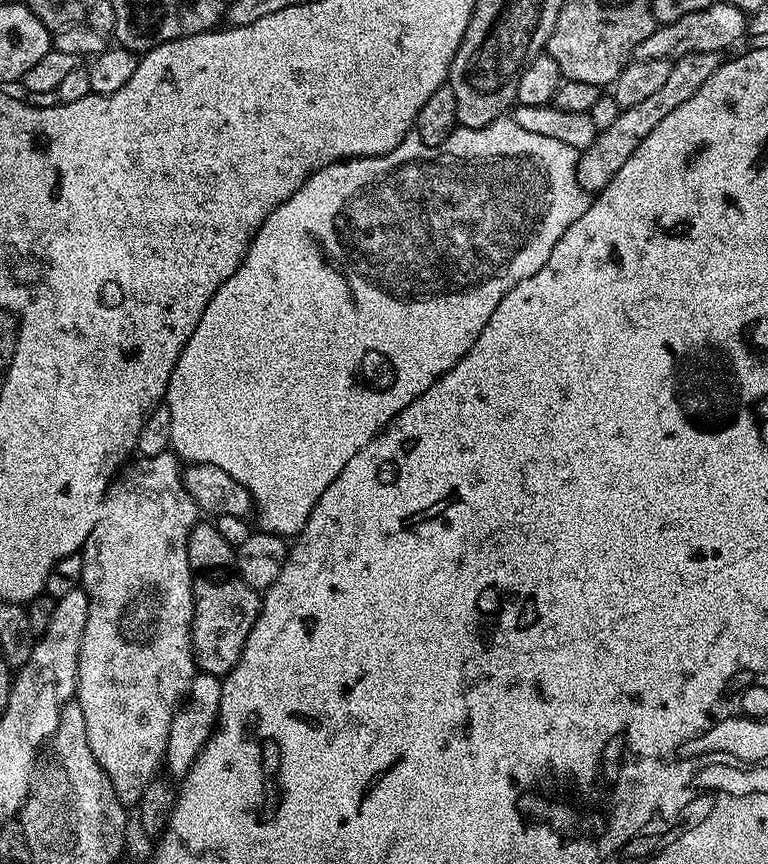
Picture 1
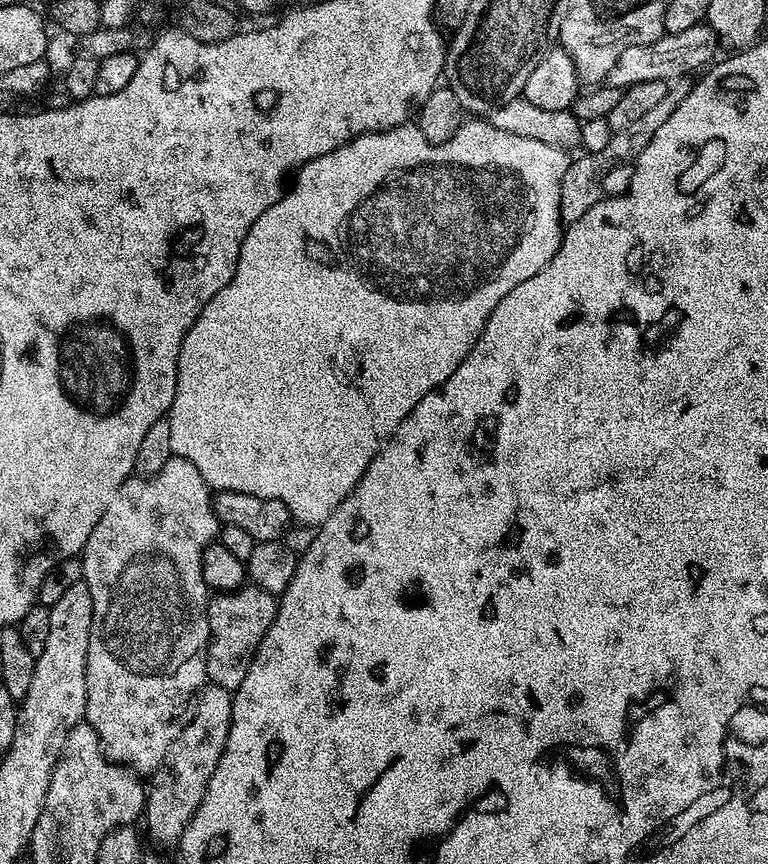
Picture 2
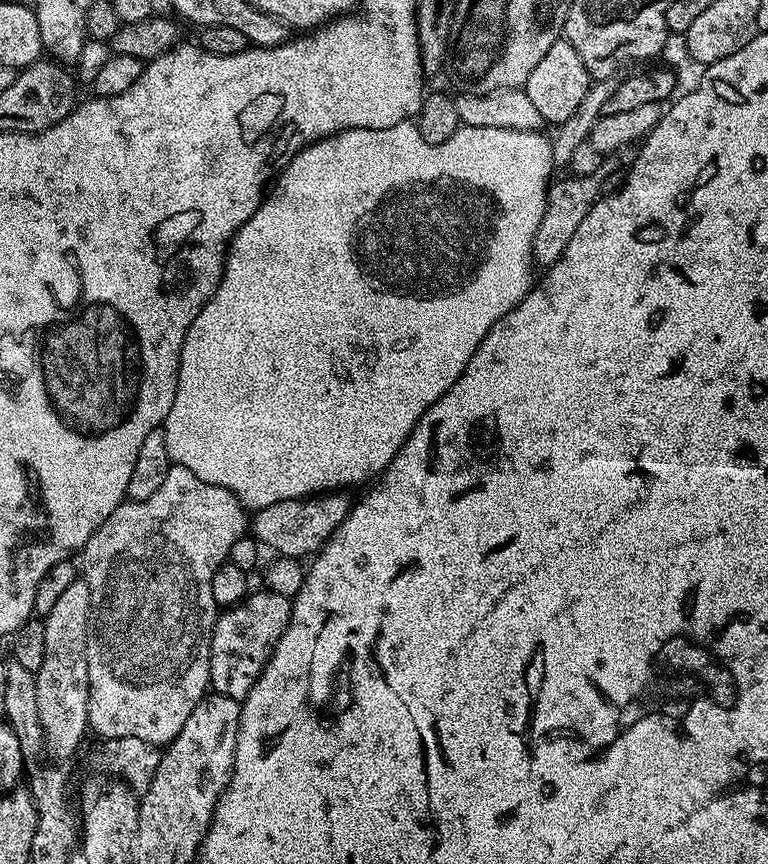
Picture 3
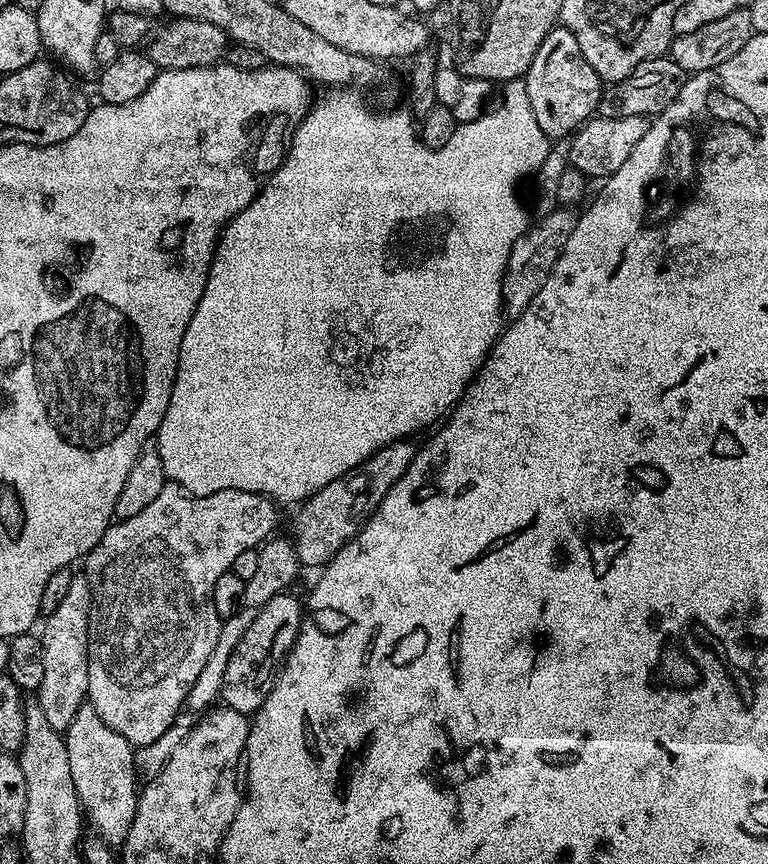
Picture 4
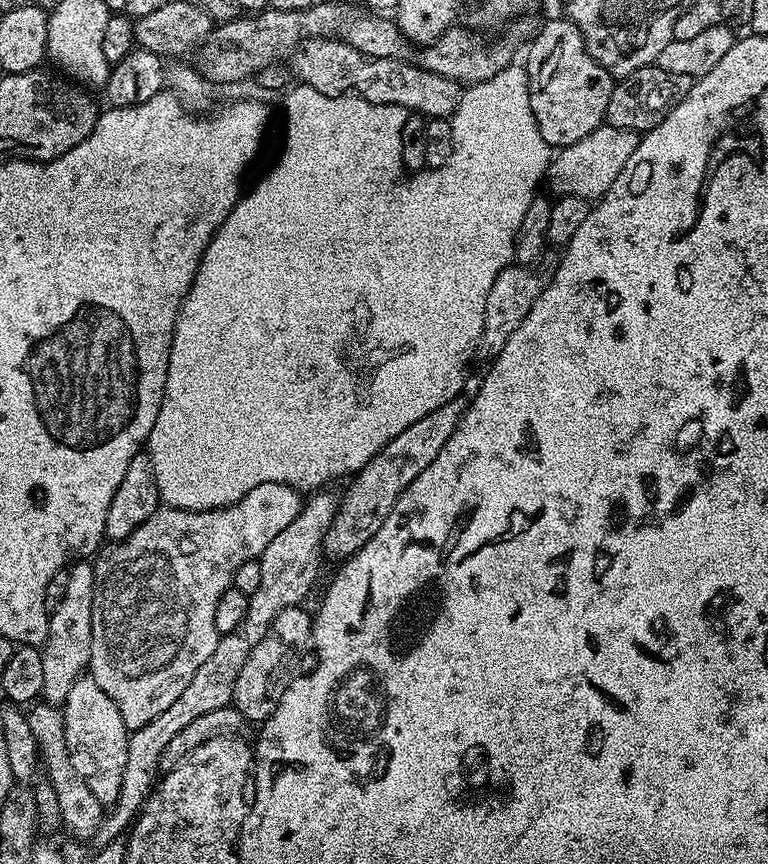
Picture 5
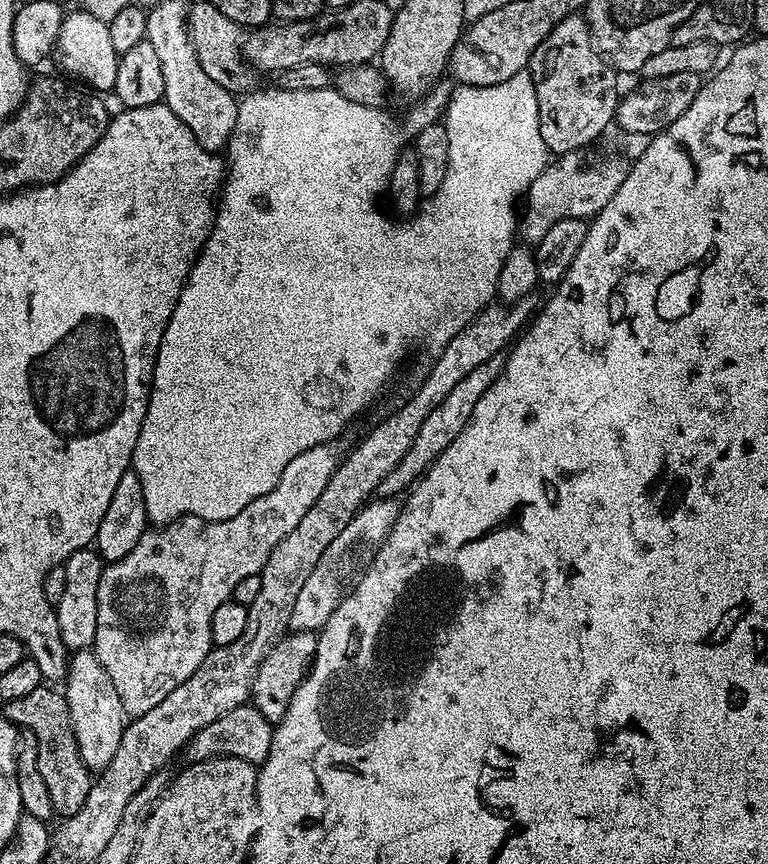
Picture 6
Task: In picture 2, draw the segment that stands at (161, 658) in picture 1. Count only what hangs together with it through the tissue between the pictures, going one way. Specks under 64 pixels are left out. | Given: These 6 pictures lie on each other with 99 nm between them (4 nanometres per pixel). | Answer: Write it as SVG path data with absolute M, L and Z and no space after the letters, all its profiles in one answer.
M173 455L166 462L166 466L162 466L162 470L158 470L153 476L145 478L136 474L123 484L118 494L114 494L110 506L106 506L106 514L98 518L98 526L94 526L94 534L90 534L82 553L84 566L82 583L90 590L90 598L94 602L94 614L90 622L90 646L86 654L86 710L84 711L86 723L98 734L100 745L104 747L104 755L109 760L115 764L123 764L125 768L131 768L133 772L144 778L151 777L152 773L158 770L158 766L162 766L162 758L166 758L166 750L170 750L170 742L174 742L174 738L180 733L180 723L186 709L193 703L194 697L204 687L208 678L206 662L210 638L208 621L210 589L202 578L202 558L209 544L219 537L222 527L220 519L212 509L213 495L213 489L208 487L202 474L198 474L198 466L194 466L194 462L186 462L186 458Z

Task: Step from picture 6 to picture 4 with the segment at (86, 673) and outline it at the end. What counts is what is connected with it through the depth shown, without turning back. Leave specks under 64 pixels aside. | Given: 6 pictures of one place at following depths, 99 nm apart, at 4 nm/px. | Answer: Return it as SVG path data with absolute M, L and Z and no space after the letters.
M85 702L74 714L74 722L70 722L67 732L63 733L66 742L66 754L70 754L70 778L74 778L74 790L80 799L81 809L86 810L86 816L92 819L95 835L109 846L123 845L128 836L130 826L134 822L136 802L138 799L138 773L136 771L136 753L134 746L124 738L118 730L112 730L98 718L98 710Z

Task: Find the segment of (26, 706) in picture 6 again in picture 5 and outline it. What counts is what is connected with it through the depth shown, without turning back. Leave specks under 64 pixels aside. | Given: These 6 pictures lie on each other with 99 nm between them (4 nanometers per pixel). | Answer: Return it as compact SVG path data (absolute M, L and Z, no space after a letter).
M47 702L35 703L27 711L28 721L40 748L43 771L46 770L46 780L57 795L58 808L63 827L68 828L68 834L77 841L93 841L104 820L106 810L98 802L86 785L86 780L74 769L70 760L69 751L66 749L65 722L63 711Z

